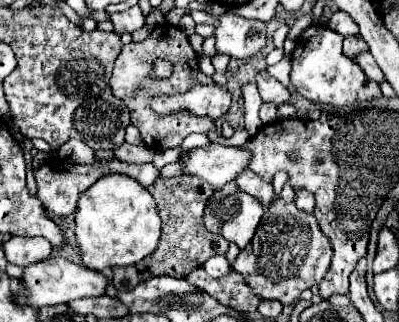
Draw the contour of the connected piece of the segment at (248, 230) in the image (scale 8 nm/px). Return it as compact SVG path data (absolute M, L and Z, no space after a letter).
M231 181L223 189L213 191L205 207L203 223L211 233L219 233L243 249L251 241L261 215L261 201L249 193L241 193L237 183Z

